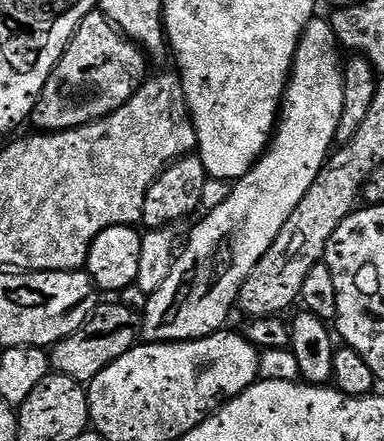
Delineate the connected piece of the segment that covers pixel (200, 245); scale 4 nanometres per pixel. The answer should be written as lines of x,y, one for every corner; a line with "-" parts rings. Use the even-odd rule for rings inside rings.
316,17
309,21
305,33
299,42
295,54
295,63
291,66
291,82
283,95
281,118
271,136
270,146
263,152
255,167
245,177
241,177
232,186
229,197
217,209
206,212
196,227
192,226
189,238
179,253
178,261
173,265
165,285
154,291
147,300
147,307
141,311
143,317
142,338
148,343
181,343
189,339
203,339
224,330
231,307
236,306
239,291
245,285
249,273
265,257
269,245
281,233
285,221
301,205
301,197
309,193
309,185
317,181
317,173
328,161
336,146
335,134
341,121
341,105
345,101
343,92
344,60
339,60
341,48
339,38
333,33
326,18

